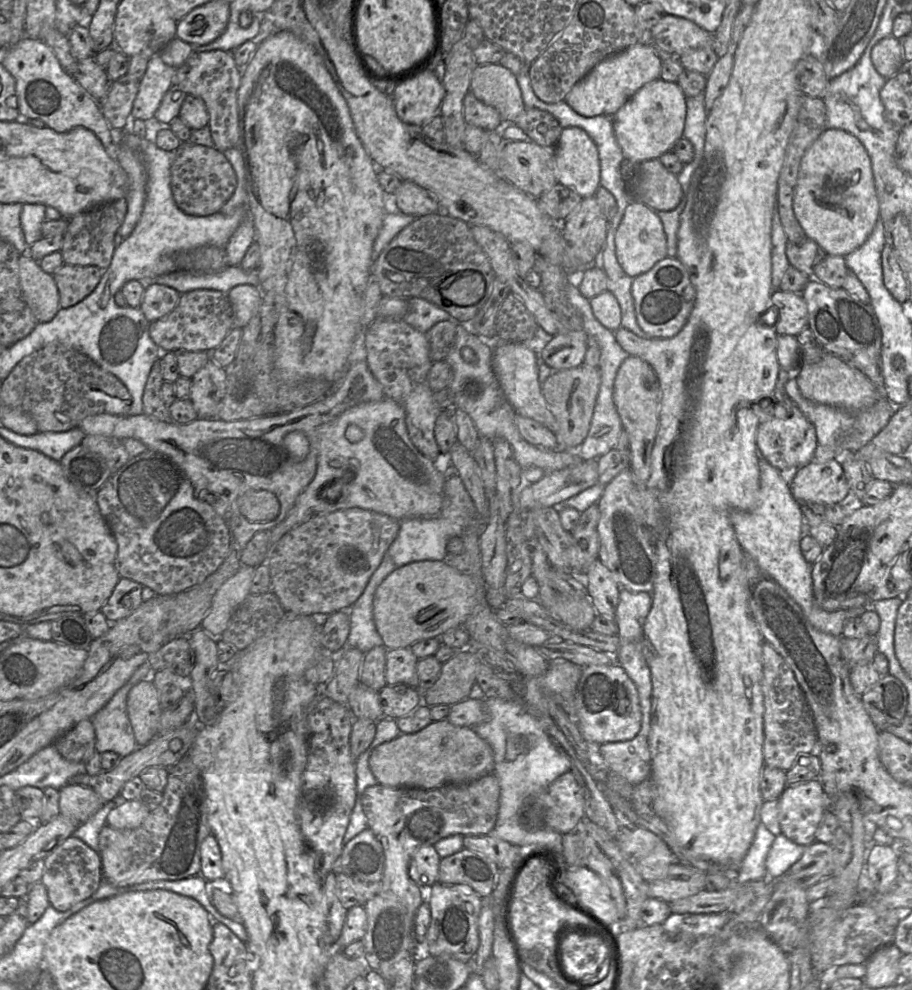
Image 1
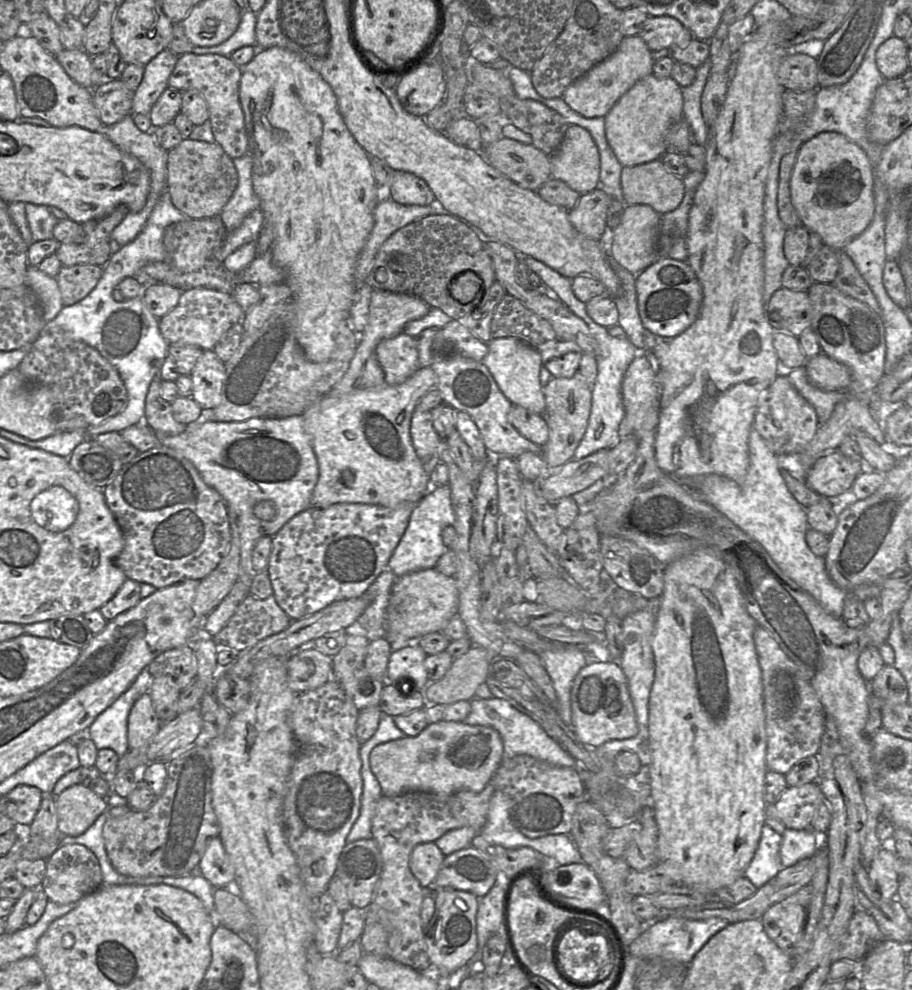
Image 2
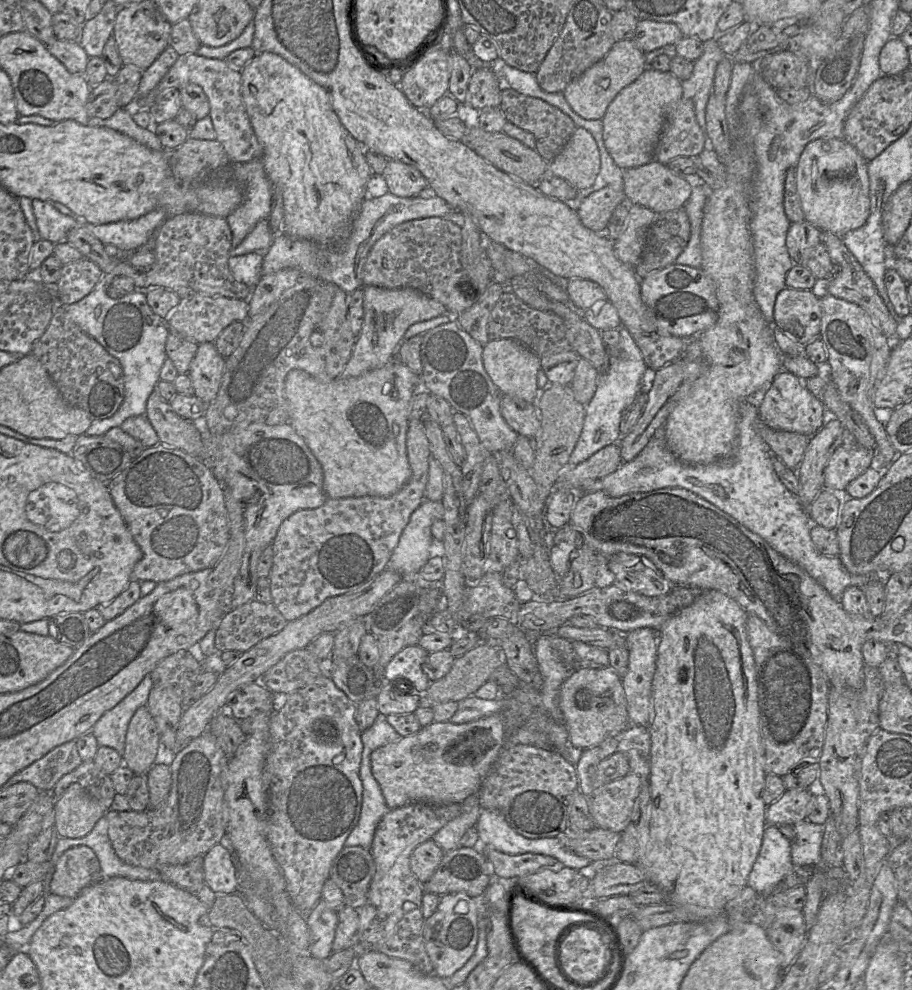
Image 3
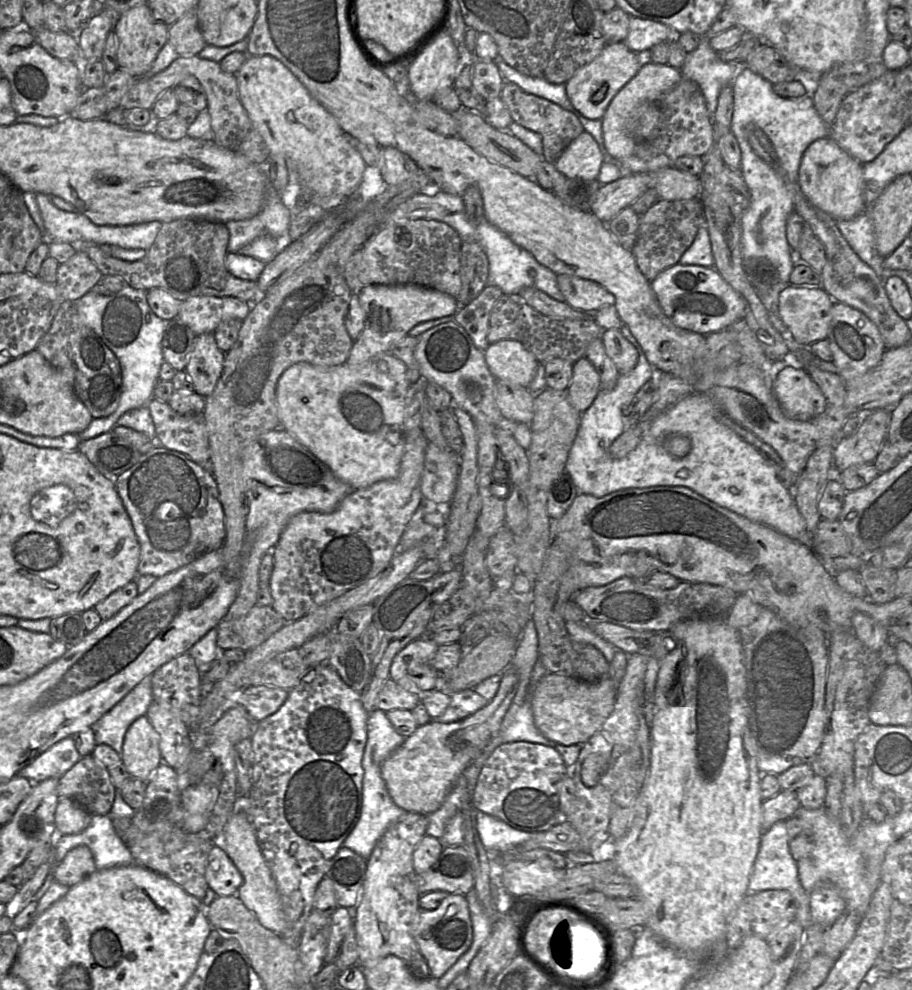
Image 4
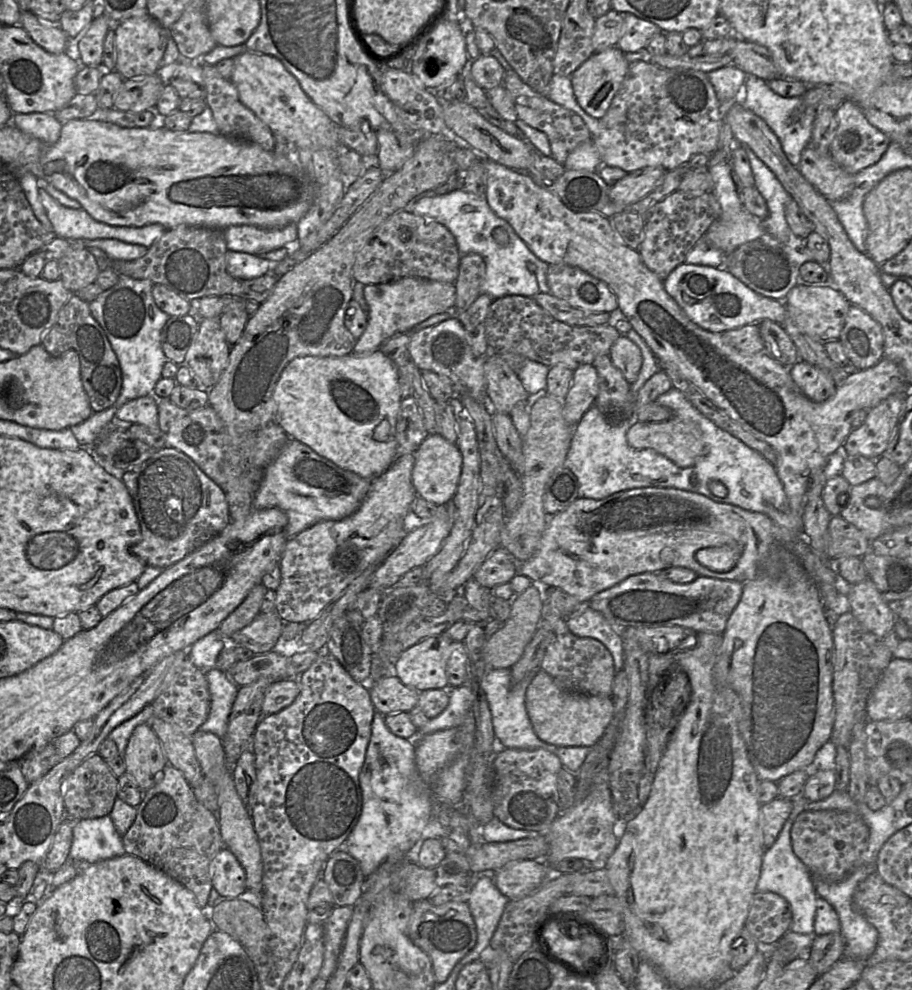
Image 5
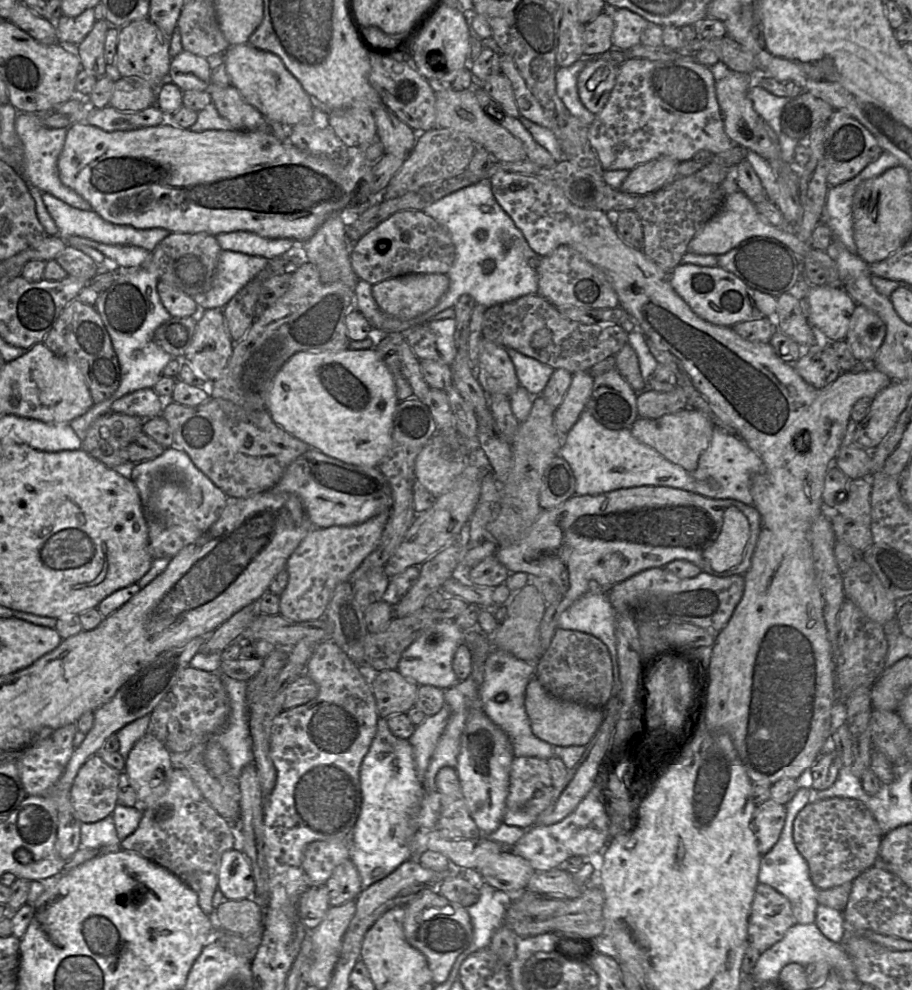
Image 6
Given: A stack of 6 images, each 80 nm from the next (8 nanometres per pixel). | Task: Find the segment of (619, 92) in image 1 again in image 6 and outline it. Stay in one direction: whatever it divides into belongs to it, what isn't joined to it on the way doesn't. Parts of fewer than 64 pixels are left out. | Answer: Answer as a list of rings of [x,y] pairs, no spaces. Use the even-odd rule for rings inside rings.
[[[590,58],[579,73],[577,79],[579,98],[593,114],[598,114],[610,98],[619,66],[605,59]]]

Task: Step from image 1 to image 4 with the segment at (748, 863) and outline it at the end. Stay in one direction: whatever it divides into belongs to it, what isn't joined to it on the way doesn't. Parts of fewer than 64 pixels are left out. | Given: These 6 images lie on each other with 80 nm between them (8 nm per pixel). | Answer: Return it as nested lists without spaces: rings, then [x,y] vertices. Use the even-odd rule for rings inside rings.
[[[786,821],[777,822],[764,831],[748,888],[752,893],[766,890],[789,891],[796,903],[795,919],[804,928],[811,923],[810,893],[804,889],[799,880],[797,861],[793,858],[789,849]]]

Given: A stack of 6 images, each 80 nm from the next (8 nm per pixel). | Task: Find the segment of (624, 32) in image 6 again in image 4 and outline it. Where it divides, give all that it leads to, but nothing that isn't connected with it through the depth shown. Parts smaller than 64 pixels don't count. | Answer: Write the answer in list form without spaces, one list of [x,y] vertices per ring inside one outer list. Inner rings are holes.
[[[630,16],[629,33],[623,42],[631,51],[638,53],[661,42],[677,41],[680,35],[662,23]]]

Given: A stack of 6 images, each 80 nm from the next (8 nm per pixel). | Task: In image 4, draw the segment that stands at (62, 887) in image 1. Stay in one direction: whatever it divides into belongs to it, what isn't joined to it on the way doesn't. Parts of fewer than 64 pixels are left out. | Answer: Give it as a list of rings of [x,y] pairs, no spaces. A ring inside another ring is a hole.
[[[79,845],[71,849],[63,860],[55,866],[53,880],[70,888],[96,870],[90,848]]]

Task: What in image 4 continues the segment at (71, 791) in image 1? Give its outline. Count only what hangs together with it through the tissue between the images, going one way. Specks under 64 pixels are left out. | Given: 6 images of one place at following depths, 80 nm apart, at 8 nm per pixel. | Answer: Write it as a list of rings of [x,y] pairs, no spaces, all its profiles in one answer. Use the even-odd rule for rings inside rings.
[[[59,798],[55,811],[57,835],[74,835],[83,832],[91,823],[92,815],[74,799]]]

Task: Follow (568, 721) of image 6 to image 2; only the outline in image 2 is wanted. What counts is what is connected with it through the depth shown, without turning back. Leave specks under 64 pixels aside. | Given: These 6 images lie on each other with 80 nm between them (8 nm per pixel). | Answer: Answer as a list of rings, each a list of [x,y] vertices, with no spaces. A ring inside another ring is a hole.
[[[589,661],[574,679],[571,689],[572,724],[577,740],[596,748],[610,740],[633,738],[638,724],[628,682],[618,662]]]

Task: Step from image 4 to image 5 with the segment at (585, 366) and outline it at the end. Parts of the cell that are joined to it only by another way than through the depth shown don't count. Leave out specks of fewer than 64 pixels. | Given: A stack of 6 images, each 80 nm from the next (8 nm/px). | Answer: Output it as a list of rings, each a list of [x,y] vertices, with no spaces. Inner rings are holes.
[[[592,364],[580,365],[573,371],[573,379],[563,400],[563,416],[567,423],[576,425],[594,405],[598,395],[598,374]]]

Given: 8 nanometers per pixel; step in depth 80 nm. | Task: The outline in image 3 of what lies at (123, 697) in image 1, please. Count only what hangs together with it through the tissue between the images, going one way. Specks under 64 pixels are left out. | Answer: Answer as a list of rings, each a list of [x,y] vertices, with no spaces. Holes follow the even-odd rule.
[[[148,674],[121,702],[102,715],[91,729],[99,746],[114,748],[123,756],[130,720],[138,708],[147,705],[152,687],[153,681]]]

